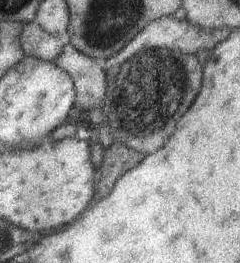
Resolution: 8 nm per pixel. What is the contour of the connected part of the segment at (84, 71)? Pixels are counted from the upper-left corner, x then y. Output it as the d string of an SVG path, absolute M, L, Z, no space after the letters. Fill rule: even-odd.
M65 40L61 54L59 54L53 62L59 66L61 70L65 70L73 79L77 106L80 106L84 111L83 120L88 113L91 112L91 110L95 110L95 108L108 108L107 94L105 94L105 92L107 92L108 83L106 81L106 74L104 69L99 67L93 58L85 56L85 54L79 52L69 41Z

